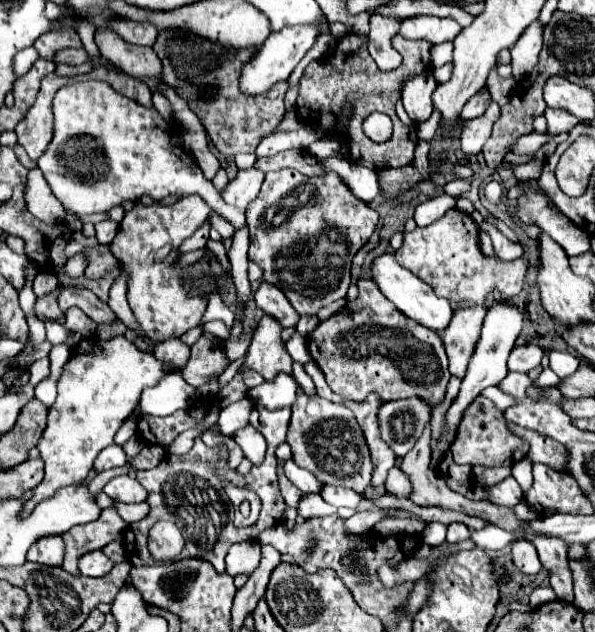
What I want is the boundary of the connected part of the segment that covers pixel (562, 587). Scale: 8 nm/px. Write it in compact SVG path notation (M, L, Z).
M527 532L527 538L535 544L539 552L539 560L543 568L549 572L551 588L557 594L557 600L572 603L574 600L573 572L569 570L567 544L557 538L539 536L535 532Z

